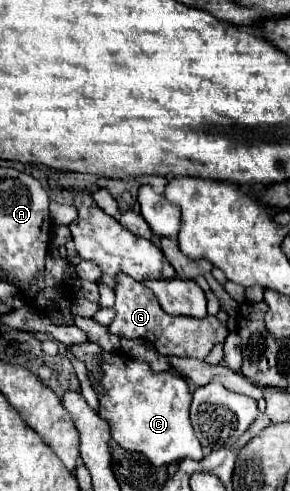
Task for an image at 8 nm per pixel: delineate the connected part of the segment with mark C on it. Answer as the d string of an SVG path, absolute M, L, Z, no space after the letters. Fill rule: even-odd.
M104 353L102 369L104 395L100 395L100 417L108 421L112 439L122 449L146 455L154 467L170 465L182 459L200 461L204 457L202 445L188 419L192 393L178 373L152 373L146 361L130 359L124 353Z

